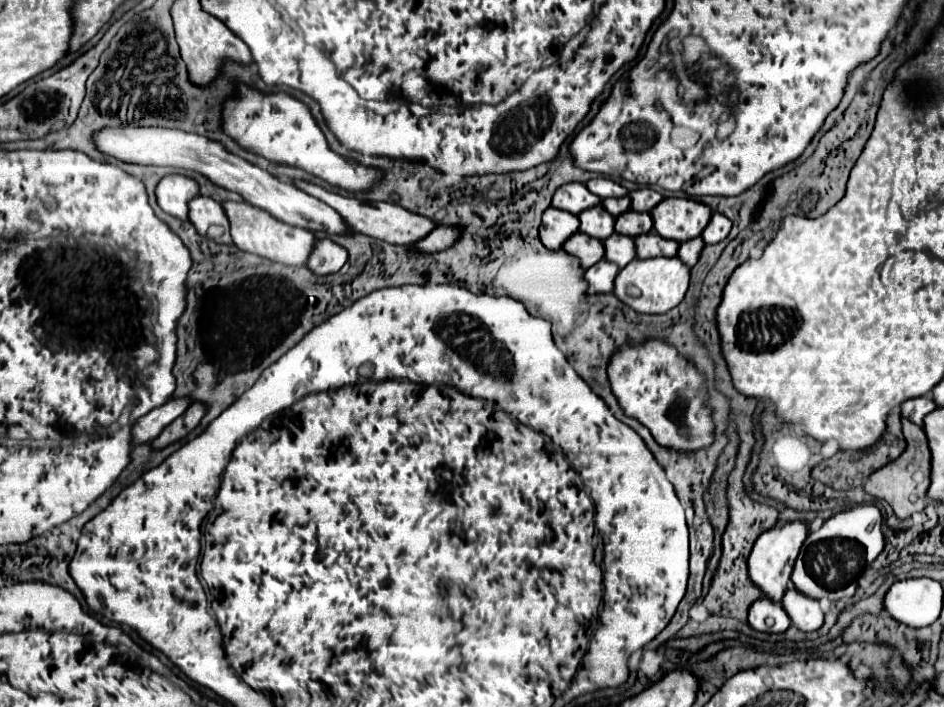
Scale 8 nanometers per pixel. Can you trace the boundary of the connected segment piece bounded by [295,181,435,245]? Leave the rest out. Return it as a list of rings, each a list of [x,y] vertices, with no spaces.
[[[295,181],[295,187],[317,197],[319,201],[327,203],[331,209],[335,209],[341,219],[355,231],[355,233],[363,233],[363,235],[369,235],[369,237],[375,237],[375,239],[381,239],[381,241],[387,241],[387,243],[393,243],[393,245],[413,245],[417,241],[421,241],[423,237],[427,237],[429,231],[435,229],[435,223],[429,221],[427,217],[421,217],[421,215],[415,215],[395,203],[361,203],[359,199],[355,197],[343,197],[339,193],[331,193],[319,185],[311,185],[307,181]]]

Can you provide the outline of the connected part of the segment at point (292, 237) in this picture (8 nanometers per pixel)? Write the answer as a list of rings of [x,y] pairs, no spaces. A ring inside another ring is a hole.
[[[225,201],[223,211],[227,213],[227,219],[231,223],[231,239],[233,243],[247,253],[255,253],[261,257],[267,257],[271,261],[279,261],[285,265],[305,265],[309,259],[309,251],[315,245],[315,235],[307,229],[293,227],[287,223],[281,223],[267,211],[253,207],[249,203],[235,203],[235,201]]]

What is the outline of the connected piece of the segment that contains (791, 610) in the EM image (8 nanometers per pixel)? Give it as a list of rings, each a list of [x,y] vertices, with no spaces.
[[[793,583],[789,585],[789,589],[785,591],[785,597],[781,599],[783,609],[787,611],[789,619],[801,629],[801,631],[815,631],[823,625],[823,611],[819,607],[817,599],[805,597],[803,593],[799,593]]]

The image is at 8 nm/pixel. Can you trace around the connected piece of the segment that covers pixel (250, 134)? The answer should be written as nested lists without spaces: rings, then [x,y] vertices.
[[[241,85],[239,97],[227,101],[223,117],[227,135],[231,135],[247,151],[263,155],[277,163],[299,167],[311,175],[329,181],[331,185],[343,187],[347,191],[367,191],[375,181],[381,179],[379,169],[363,167],[347,157],[333,153],[309,109],[297,99],[291,99],[291,103],[287,103],[287,93],[263,95],[247,89],[247,85]]]

